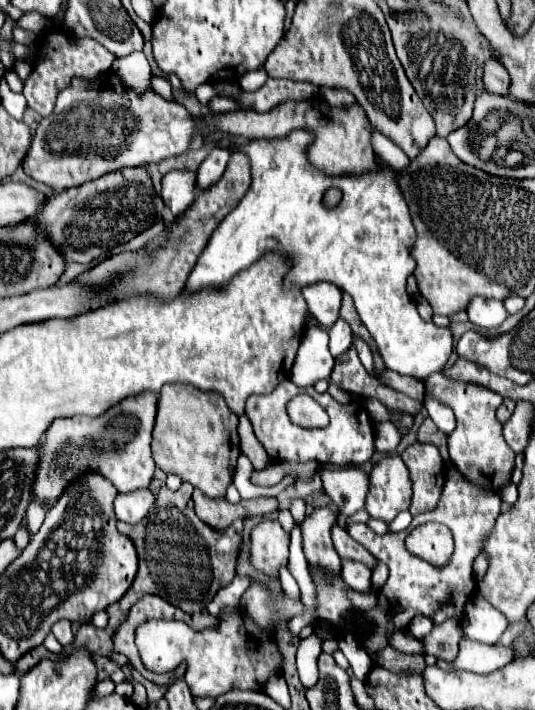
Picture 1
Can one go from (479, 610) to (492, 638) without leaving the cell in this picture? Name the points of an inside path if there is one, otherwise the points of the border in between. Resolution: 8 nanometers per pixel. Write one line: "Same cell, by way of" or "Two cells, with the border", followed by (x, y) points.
Same cell, by way of (490, 624)

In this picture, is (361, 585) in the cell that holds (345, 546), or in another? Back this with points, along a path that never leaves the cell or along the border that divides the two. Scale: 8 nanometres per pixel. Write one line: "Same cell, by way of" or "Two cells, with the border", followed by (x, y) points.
Two cells, with the border (341, 559), (349, 558), (350, 560), (363, 562), (364, 564), (366, 564), (366, 566), (369, 566), (371, 569)

